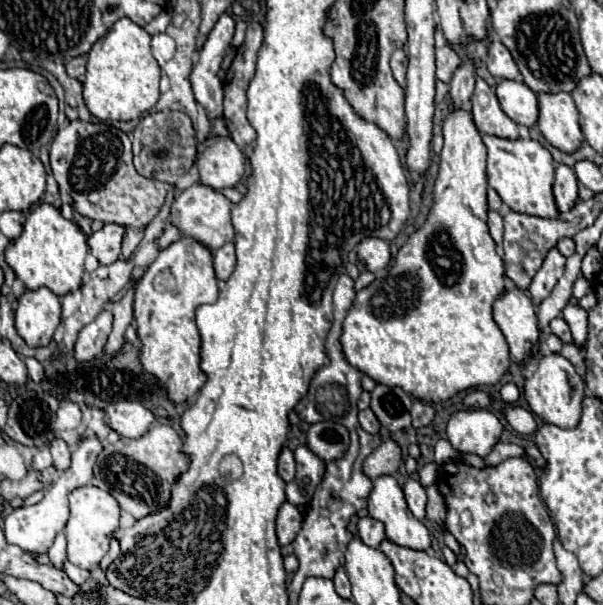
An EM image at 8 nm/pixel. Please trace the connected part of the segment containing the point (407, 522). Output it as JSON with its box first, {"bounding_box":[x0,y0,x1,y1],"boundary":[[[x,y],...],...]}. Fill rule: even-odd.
{"bounding_box":[368,476,430,550],"boundary":[[[380,476],[374,480],[374,490],[368,498],[368,514],[384,524],[390,542],[412,550],[430,548],[430,532],[410,514],[402,488],[394,476]]]}

